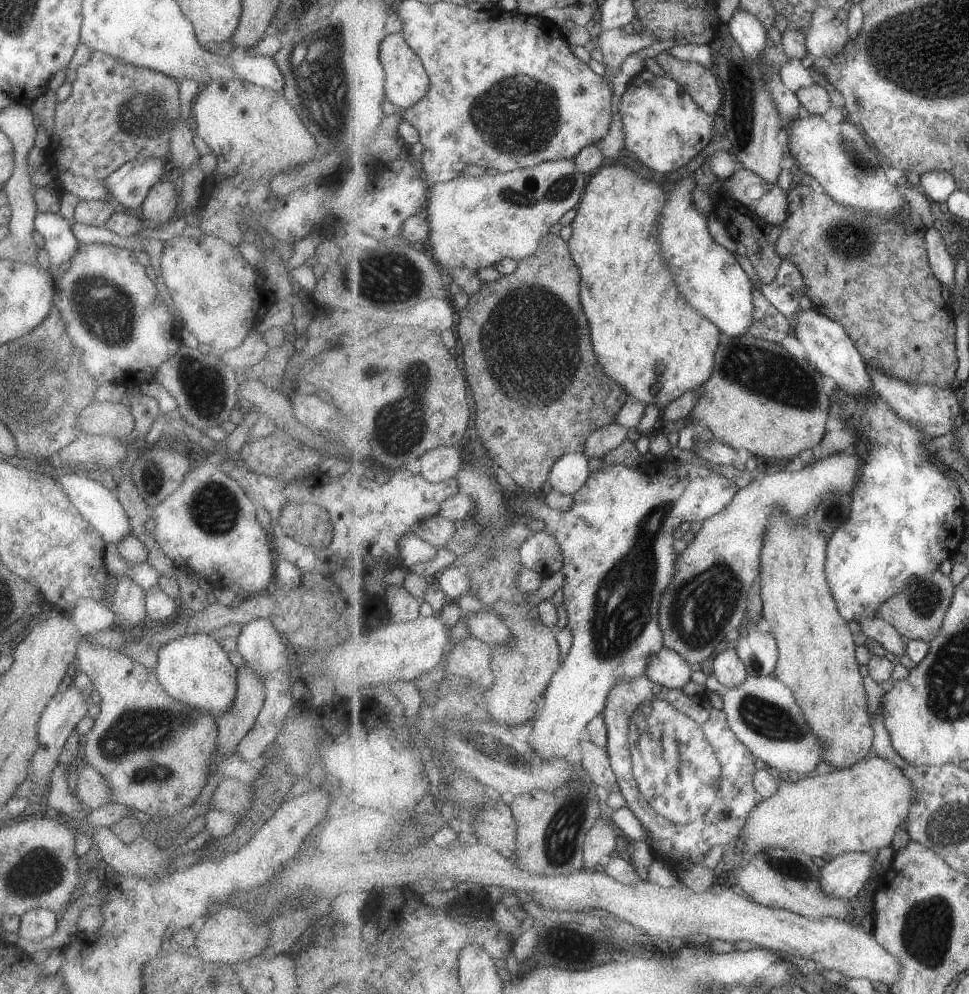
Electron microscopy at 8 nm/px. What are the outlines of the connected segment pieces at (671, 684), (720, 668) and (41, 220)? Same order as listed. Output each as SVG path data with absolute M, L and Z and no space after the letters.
M666 646L661 654L652 658L648 675L654 682L675 690L684 688L692 680L694 669L683 654Z
M736 647L721 652L715 659L713 668L720 682L728 688L738 688L750 677L748 667L740 658Z
M38 211L34 220L36 232L44 238L44 250L50 257L50 265L58 266L73 258L78 250L79 240L71 229L72 223L61 214Z

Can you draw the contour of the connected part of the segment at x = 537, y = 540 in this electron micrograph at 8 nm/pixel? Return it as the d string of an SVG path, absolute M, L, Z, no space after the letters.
M548 530L534 533L520 550L520 560L525 567L536 570L544 577L552 576L564 568L562 546Z

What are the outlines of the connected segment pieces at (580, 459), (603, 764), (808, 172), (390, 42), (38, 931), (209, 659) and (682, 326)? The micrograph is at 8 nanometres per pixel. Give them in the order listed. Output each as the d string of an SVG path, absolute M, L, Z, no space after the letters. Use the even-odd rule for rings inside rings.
M586 453L566 454L552 469L548 482L557 491L575 495L592 476L590 457Z
M589 738L583 739L581 746L584 754L582 762L586 770L590 772L590 776L594 778L594 782L601 787L602 792L607 794L622 791L618 775L613 767L609 747L600 746Z
M804 112L786 126L786 134L800 172L807 178L817 179L825 192L836 198L836 202L856 210L868 210L868 214L874 212L892 218L908 212L908 200L903 188L891 184L886 170L880 166L880 150L868 144L862 129L849 118L832 124L820 114Z
M396 32L386 37L381 46L381 59L387 72L387 99L390 109L402 107L407 110L430 94L431 74L428 74L423 58L408 44L405 32Z
M32 909L20 917L19 936L37 944L57 930L59 914L48 909Z
M188 632L157 649L155 672L170 698L218 719L232 708L238 690L238 669L230 662L228 653L211 635Z
M616 163L602 167L590 178L586 194L577 209L577 217L573 222L574 234L569 242L575 261L580 266L580 270L584 270L584 290L582 290L584 306L588 310L588 316L592 318L592 332L596 338L596 350L600 350L600 362L604 362L604 370L608 370L608 376L612 380L616 380L618 384L628 388L628 394L631 398L636 398L638 402L644 402L648 406L656 404L661 409L661 413L672 402L676 402L676 399L682 398L688 392L696 391L712 378L716 368L716 354L718 354L720 344L725 340L725 335L720 327L716 326L716 322L706 318L700 310L696 310L696 306L692 306L692 302L686 296L680 294L680 290L674 282L674 276L672 276L668 264L664 262L660 242L658 242L658 220L656 218L660 218L658 214L660 214L660 210L664 210L662 206L668 204L668 194L670 192L664 190L660 182L638 176L636 172L622 164Z

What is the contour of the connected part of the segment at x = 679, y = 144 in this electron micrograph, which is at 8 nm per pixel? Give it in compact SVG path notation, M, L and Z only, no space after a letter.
M644 69L630 80L621 104L627 150L656 172L684 168L715 138L717 118L709 115L675 78Z

